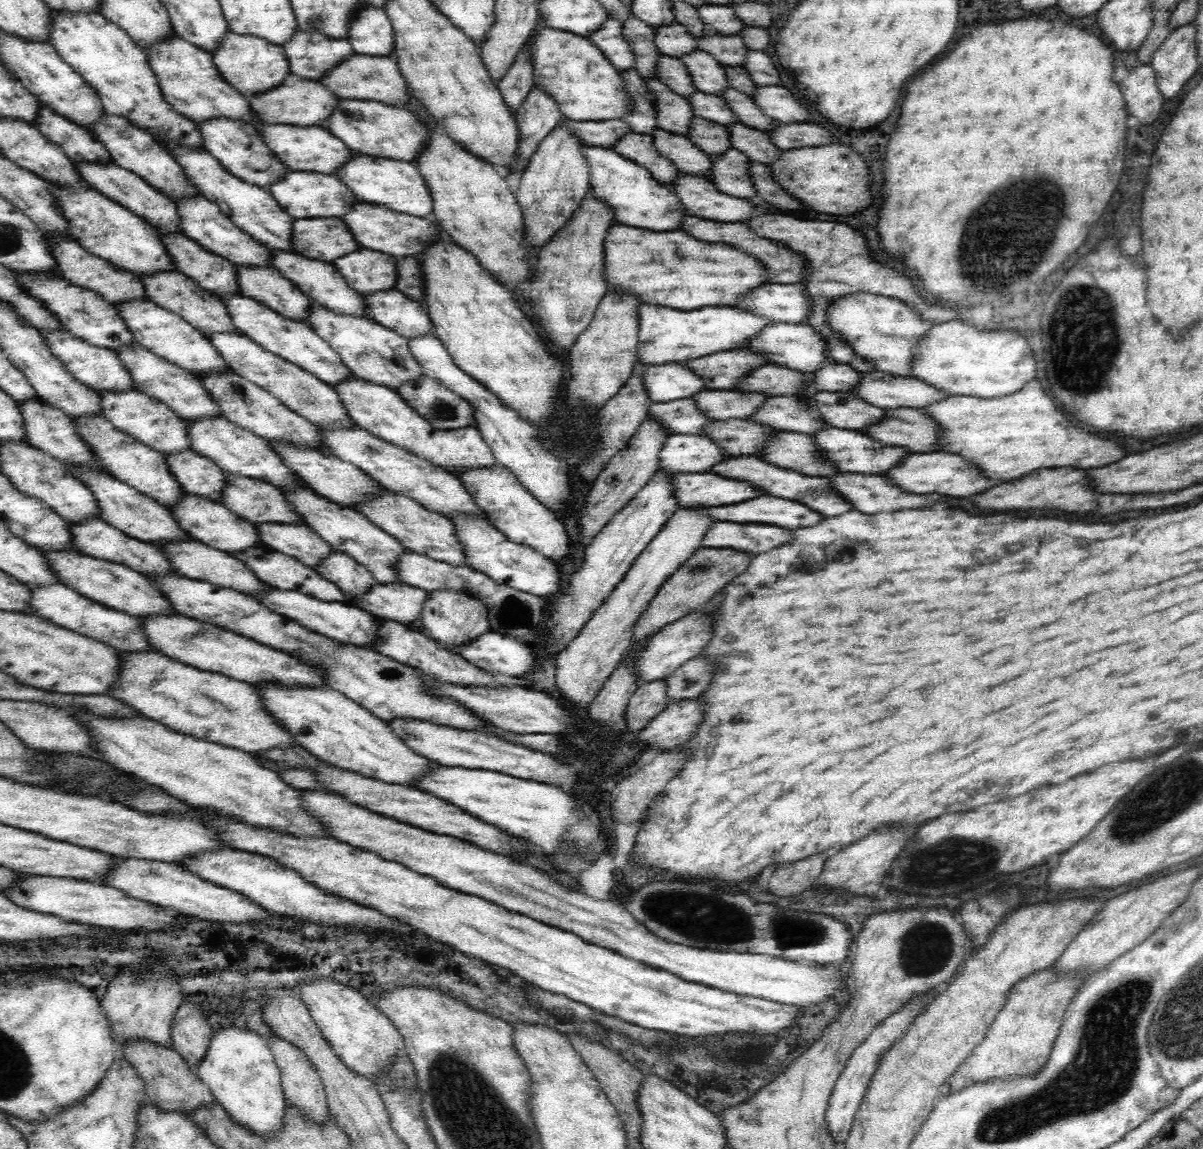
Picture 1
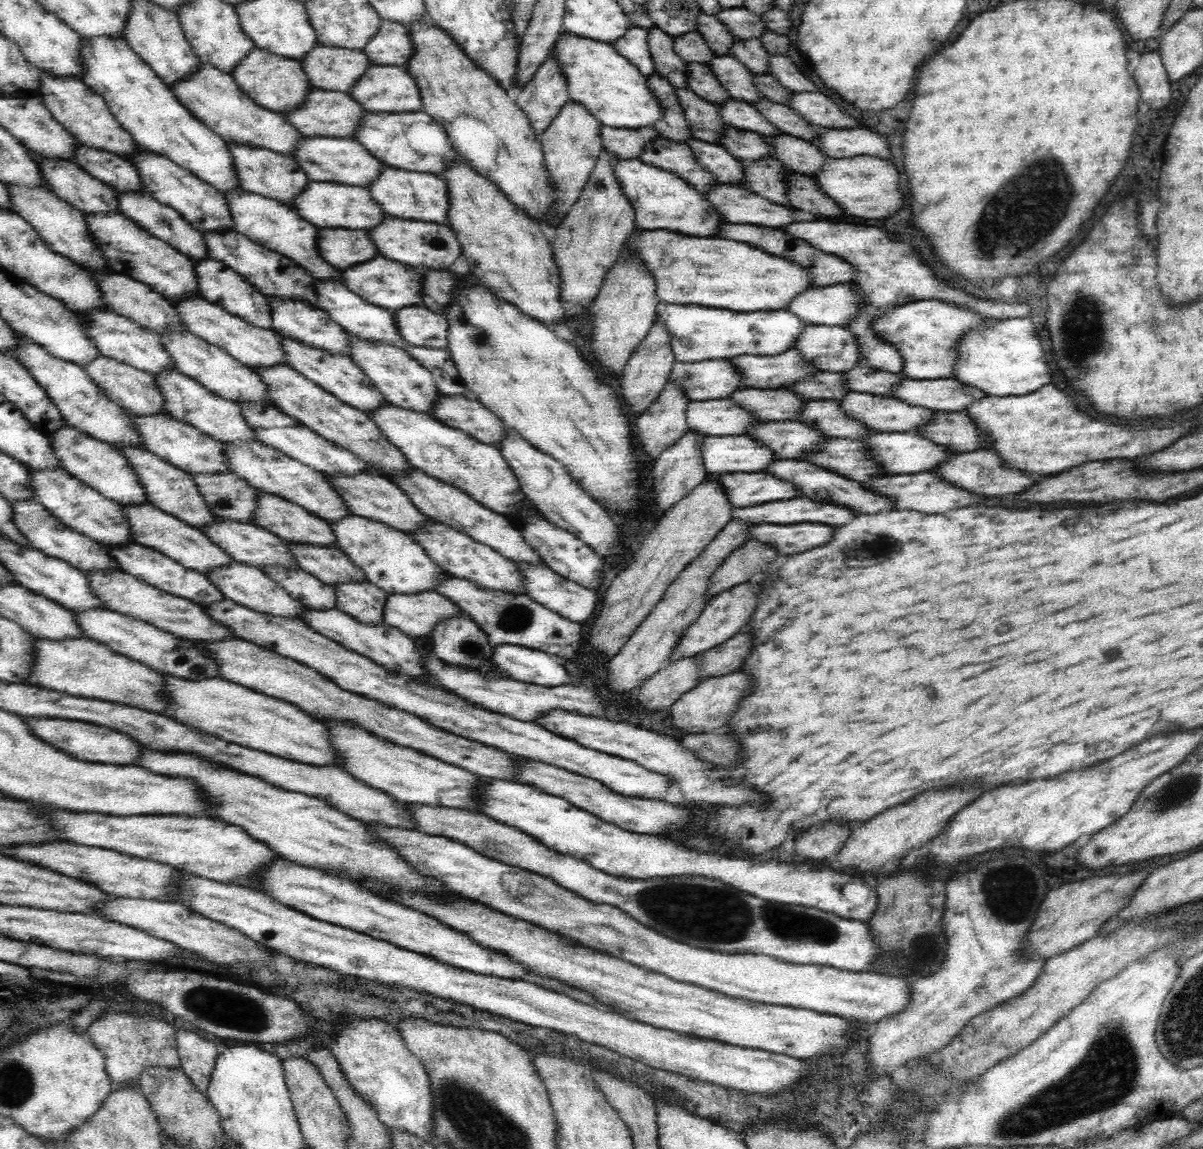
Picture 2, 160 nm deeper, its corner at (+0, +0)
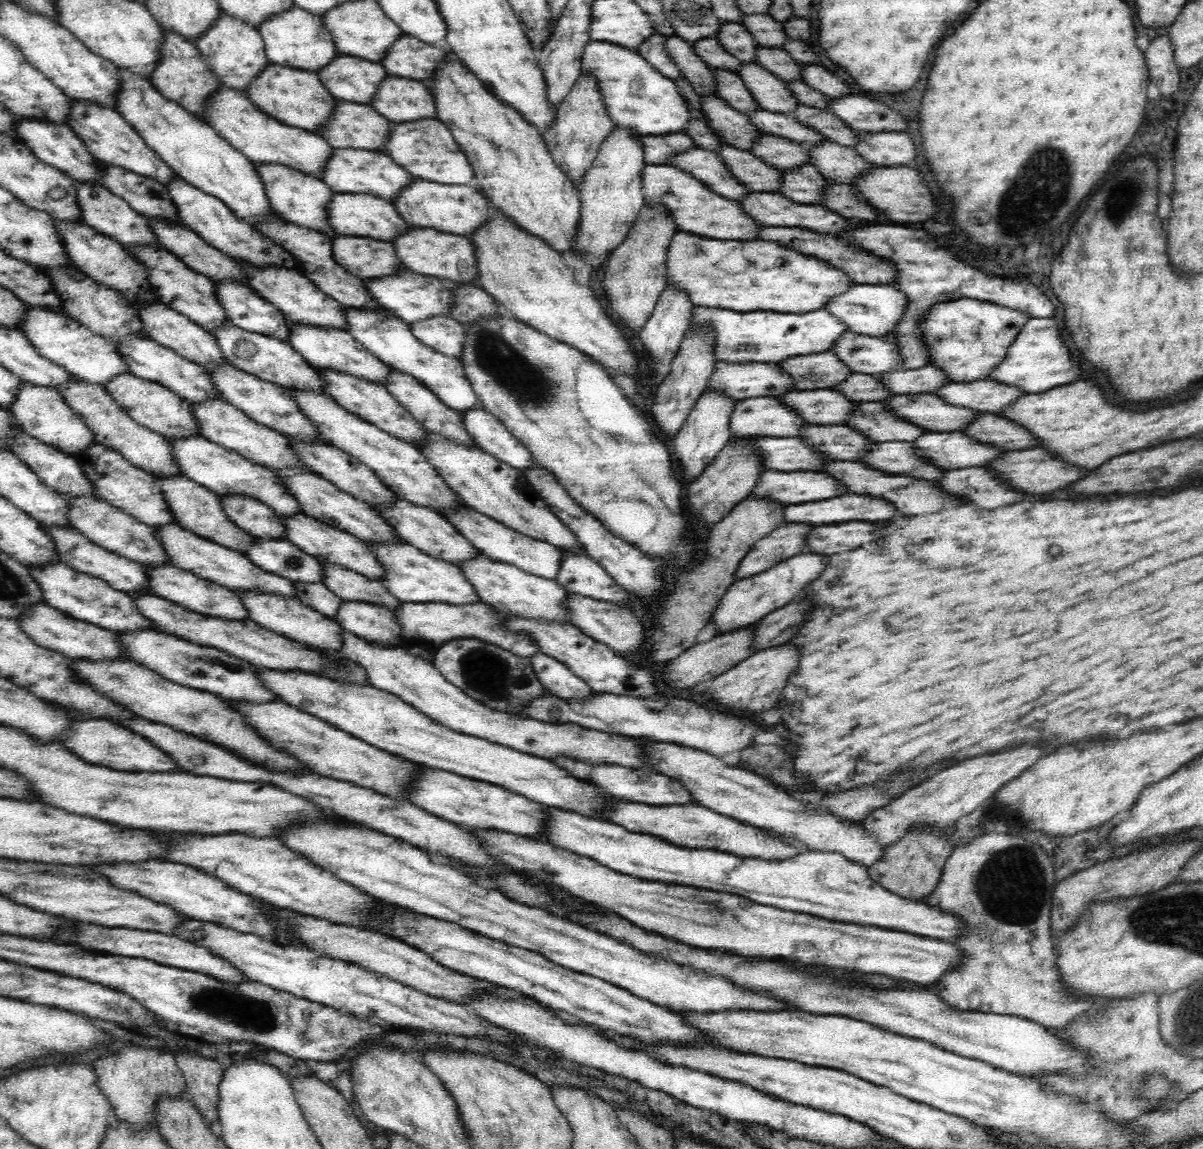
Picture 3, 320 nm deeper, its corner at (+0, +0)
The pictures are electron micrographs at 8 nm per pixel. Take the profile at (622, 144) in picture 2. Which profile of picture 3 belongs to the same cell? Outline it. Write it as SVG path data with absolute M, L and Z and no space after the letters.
M684 132L660 136L648 135L643 137L641 142L646 153L646 164L654 166L666 166L668 158L698 148L694 140Z

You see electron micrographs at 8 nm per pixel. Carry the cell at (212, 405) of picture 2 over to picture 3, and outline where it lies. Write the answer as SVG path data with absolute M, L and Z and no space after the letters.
M214 399L193 404L191 408L200 432L210 442L237 452L250 462L262 465L276 474L279 469L304 468L295 452L291 450L290 446L287 446L287 439L282 434L254 422L233 404L227 403L223 399Z

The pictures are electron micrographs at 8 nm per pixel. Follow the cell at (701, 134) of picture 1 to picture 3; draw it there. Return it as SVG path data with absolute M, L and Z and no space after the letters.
M762 135L757 142L750 151L762 162L778 168L778 171L798 170L811 163L811 160L808 160L810 146L806 144L774 135Z

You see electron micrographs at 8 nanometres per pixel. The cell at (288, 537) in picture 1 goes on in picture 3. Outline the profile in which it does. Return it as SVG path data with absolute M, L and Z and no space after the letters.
M322 559L323 583L345 601L367 601L375 605L385 606L395 612L402 604L394 595L378 580L370 580L357 572Z

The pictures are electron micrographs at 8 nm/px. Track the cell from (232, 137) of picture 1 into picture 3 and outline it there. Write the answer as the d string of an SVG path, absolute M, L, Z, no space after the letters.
M258 164L255 165L255 171L258 172L259 179L264 184L266 197L270 201L272 211L280 218L284 218L290 224L300 225L301 228L317 230L332 241L340 235L327 223L328 201L335 193L323 183L323 180L297 172L296 169L291 169L286 165Z

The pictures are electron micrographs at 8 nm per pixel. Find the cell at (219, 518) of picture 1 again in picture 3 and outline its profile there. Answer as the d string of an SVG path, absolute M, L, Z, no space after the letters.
M255 538L243 552L256 567L302 583L323 582L322 559L306 554L294 543L269 538Z

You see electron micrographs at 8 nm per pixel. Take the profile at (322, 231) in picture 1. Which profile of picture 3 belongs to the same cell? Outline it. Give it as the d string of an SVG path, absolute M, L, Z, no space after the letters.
M338 235L331 247L333 259L363 282L405 270L392 242Z

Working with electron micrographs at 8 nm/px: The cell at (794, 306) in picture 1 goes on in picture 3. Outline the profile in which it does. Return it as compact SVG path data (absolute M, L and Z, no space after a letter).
M860 284L850 288L846 294L830 299L825 309L856 334L888 338L903 319L906 307L907 297L893 284L890 286Z

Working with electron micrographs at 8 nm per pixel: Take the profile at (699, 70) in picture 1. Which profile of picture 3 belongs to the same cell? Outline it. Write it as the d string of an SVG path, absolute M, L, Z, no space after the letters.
M757 62L744 63L736 73L754 96L759 108L770 112L794 114L795 109L802 105L784 80L772 75Z

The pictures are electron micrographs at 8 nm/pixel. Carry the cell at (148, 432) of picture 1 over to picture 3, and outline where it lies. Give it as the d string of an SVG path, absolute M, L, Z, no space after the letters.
M206 437L167 438L171 443L175 462L184 477L197 482L216 493L220 498L228 494L245 494L269 505L279 517L290 517L302 512L298 502L286 487L279 482L276 473L259 464L254 464L237 452L210 442Z

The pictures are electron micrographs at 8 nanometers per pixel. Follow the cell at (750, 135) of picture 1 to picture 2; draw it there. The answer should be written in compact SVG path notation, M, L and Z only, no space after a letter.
M790 135L768 138L772 147L771 158L778 160L792 172L812 177L820 172L824 162L834 160L826 157L811 141Z

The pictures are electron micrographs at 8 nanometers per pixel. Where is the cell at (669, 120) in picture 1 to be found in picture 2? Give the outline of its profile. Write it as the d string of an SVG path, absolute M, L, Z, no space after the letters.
M676 89L680 106L691 128L694 139L720 144L728 124L722 120L719 105L700 98L690 89Z

